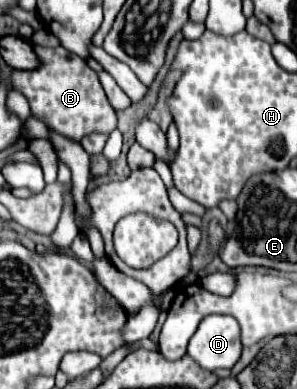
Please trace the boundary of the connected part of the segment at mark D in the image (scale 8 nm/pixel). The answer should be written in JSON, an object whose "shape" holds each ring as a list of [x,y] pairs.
{"shape":[[[210,315],[198,325],[198,331],[190,339],[188,355],[208,369],[232,369],[240,359],[242,343],[238,333],[238,323],[232,315]]]}

